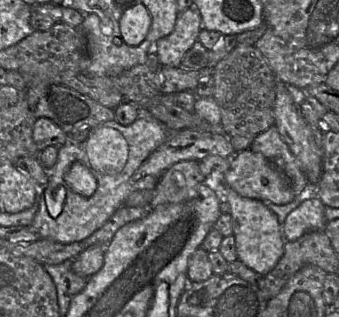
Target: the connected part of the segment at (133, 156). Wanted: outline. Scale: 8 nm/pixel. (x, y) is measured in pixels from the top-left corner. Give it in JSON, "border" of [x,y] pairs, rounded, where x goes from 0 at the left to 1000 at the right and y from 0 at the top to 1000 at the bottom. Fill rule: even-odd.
{"border":[[[416,350],[416,366],[398,379],[389,391],[383,394],[357,394],[348,391],[339,382],[316,382],[298,391],[295,397],[286,397],[280,404],[271,404],[265,410],[265,420],[254,442],[236,448],[236,451],[195,451],[186,461],[171,467],[171,498],[165,517],[156,524],[156,530],[145,533],[145,568],[136,587],[127,593],[109,593],[115,596],[118,606],[118,628],[115,628],[115,656],[109,672],[100,681],[100,694],[88,713],[94,713],[118,741],[118,751],[139,751],[150,754],[159,760],[171,760],[180,767],[215,767],[215,763],[239,763],[251,754],[257,754],[271,735],[277,735],[283,726],[289,726],[295,716],[301,716],[313,697],[357,653],[369,644],[372,631],[378,621],[398,603],[413,603],[425,596],[454,596],[457,584],[466,571],[466,565],[448,552],[428,552],[416,558],[407,568],[392,568],[392,552],[404,543],[410,527],[419,521],[419,514],[431,505],[431,498],[469,461],[475,457],[496,432],[499,423],[504,420],[504,410],[499,410],[490,397],[484,397],[475,385],[451,372],[440,356],[431,350]],[[218,514],[236,514],[248,521],[265,543],[268,549],[280,558],[286,571],[286,596],[280,609],[263,621],[239,618],[227,609],[221,609],[204,587],[195,571],[195,536],[198,530],[218,517]]]}

